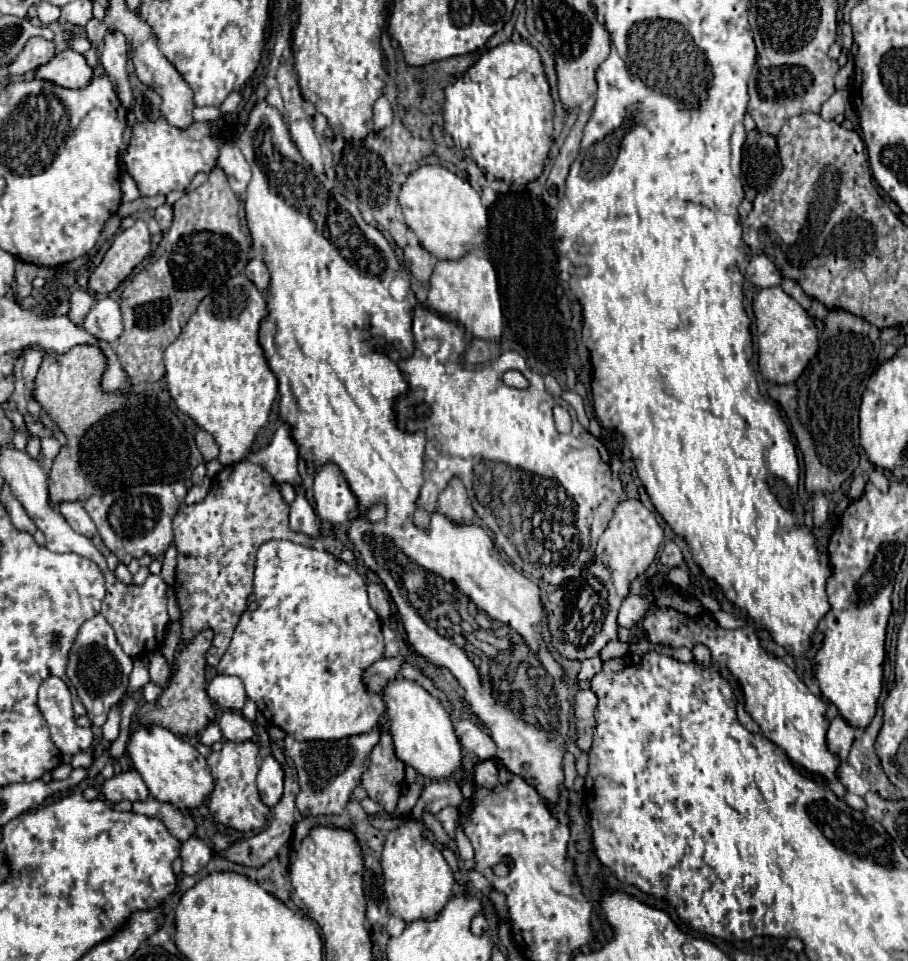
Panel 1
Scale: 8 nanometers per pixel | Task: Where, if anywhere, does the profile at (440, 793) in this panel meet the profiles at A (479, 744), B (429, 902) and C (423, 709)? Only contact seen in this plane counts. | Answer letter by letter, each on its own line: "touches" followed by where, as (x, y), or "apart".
A: apart
B: touches (413, 818)
C: touches (440, 781)

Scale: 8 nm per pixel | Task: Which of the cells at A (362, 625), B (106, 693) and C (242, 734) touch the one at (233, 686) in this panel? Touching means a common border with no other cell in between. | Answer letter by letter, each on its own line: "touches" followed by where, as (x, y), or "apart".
A: touches (240, 681)
B: apart
C: touches (231, 709)

